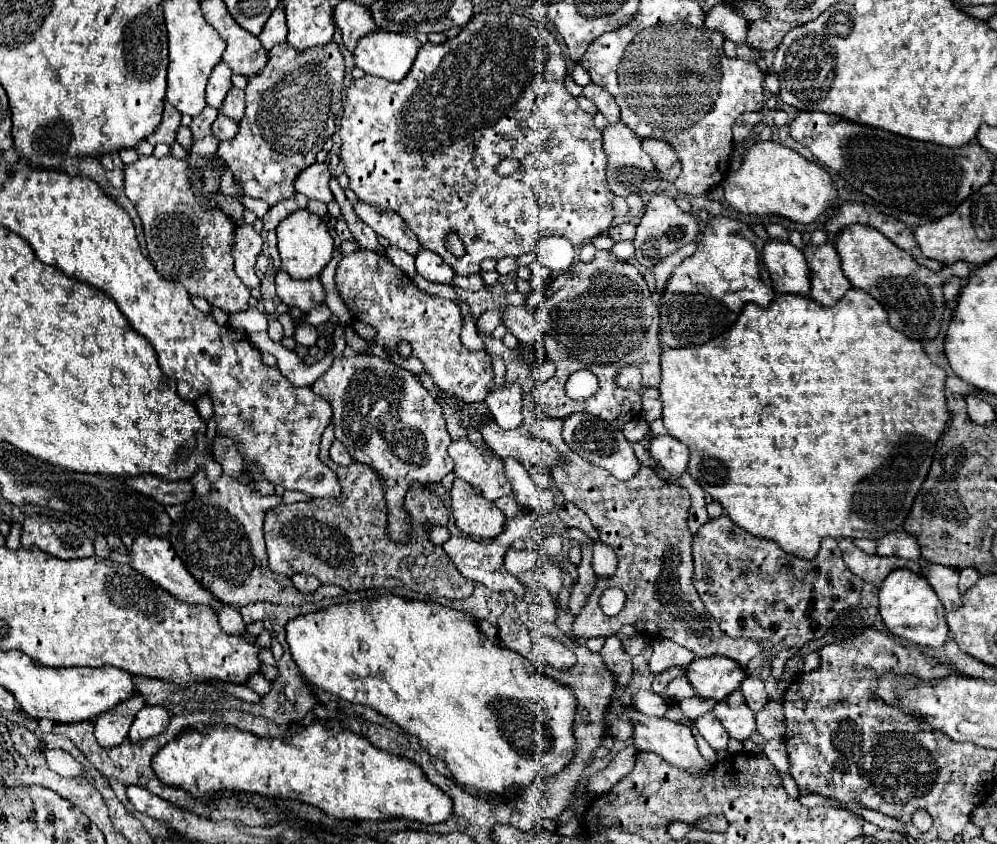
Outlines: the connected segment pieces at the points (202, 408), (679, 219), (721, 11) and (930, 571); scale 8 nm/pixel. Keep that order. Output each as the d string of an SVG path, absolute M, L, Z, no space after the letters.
M205 395L205 397L199 397L197 401L195 401L195 405L197 405L197 411L203 415L203 419L205 421L209 421L211 417L213 417L213 401Z
M653 195L645 207L645 215L637 227L637 235L633 241L635 243L635 259L639 265L653 269L659 261L673 255L687 243L695 243L697 237L699 237L699 223L691 213L681 211L675 205L675 201L667 195Z
M723 3L711 7L705 15L705 29L717 31L736 44L745 43L748 27L749 23L744 17L739 17L739 13L733 13L733 9L727 9Z
M927 563L925 565L925 577L933 585L935 593L941 597L941 603L945 611L955 611L959 609L961 603L961 593L957 589L959 583L959 571L951 567L943 567L937 563Z

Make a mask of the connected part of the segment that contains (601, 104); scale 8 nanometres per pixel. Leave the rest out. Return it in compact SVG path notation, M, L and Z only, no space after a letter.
M589 83L587 87L583 87L583 95L597 105L599 113L603 113L609 123L617 123L619 121L619 107L617 107L615 99L603 87Z

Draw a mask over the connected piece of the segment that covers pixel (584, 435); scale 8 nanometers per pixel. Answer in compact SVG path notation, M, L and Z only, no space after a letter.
M573 413L563 421L563 439L565 443L583 459L591 461L593 465L599 465L607 469L617 479L631 479L641 469L639 459L633 453L631 443L625 439L625 435L615 429L613 425L607 425L607 421L599 421L599 417L591 417L589 413Z

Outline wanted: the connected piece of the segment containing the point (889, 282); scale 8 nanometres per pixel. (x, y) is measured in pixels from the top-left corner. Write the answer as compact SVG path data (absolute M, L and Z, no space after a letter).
M849 225L843 229L835 239L835 247L841 255L843 273L851 285L875 297L885 307L889 325L913 341L931 341L939 335L945 313L943 285L953 276L967 279L971 273L971 267L965 261L958 261L939 273L933 273L927 267L921 267L907 251L895 247L893 241L877 229L865 225Z

